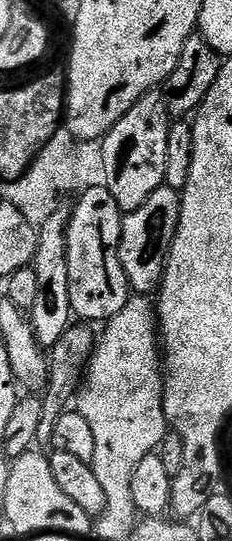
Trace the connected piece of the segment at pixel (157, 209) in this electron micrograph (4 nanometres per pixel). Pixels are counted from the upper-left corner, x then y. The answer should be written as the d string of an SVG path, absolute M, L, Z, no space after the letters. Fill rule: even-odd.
M171 186L156 188L140 208L129 211L122 220L120 236L120 262L130 281L131 291L138 296L150 296L161 287L162 278L166 275L166 261L172 248L172 240L180 224L182 195Z

